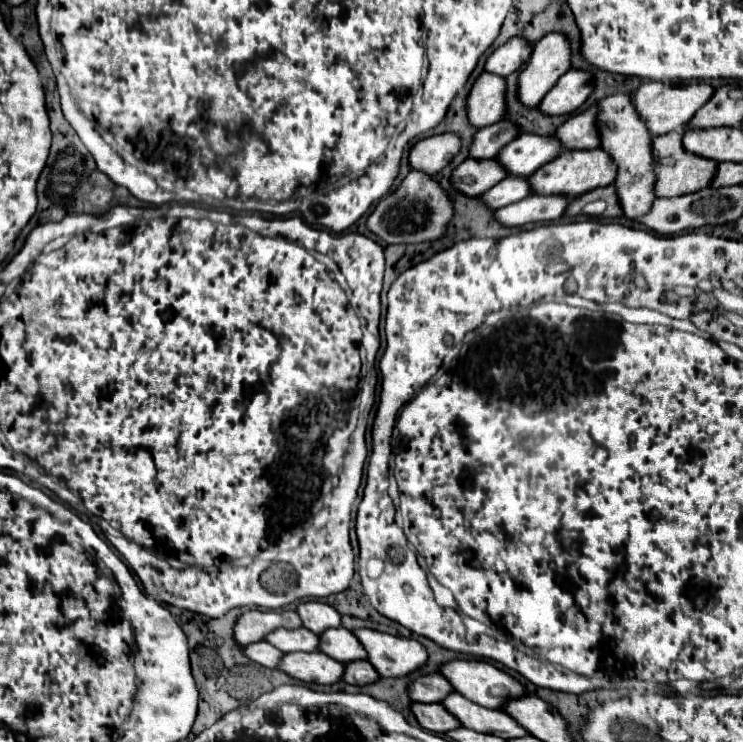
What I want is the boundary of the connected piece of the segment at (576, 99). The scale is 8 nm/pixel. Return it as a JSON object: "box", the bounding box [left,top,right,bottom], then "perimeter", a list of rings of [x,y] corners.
{"box":[538,70,592,116],"perimeter":[[[568,70],[560,76],[560,82],[544,96],[538,110],[544,116],[564,116],[572,114],[584,104],[592,92],[592,76],[584,70]]]}

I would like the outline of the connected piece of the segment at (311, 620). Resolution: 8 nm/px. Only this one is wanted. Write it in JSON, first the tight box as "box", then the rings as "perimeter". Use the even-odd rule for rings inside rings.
{"box":[296,602,340,634],"perimeter":[[[304,602],[304,604],[298,604],[296,614],[300,616],[302,626],[312,630],[314,634],[322,634],[322,630],[340,626],[340,614],[334,612],[334,608],[324,604],[324,602]]]}

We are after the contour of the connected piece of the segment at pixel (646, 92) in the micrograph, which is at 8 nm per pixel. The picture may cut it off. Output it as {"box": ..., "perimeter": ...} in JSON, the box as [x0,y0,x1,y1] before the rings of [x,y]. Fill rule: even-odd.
{"box":[632,82,714,136],"perimeter":[[[644,82],[634,94],[632,94],[632,102],[634,108],[638,110],[638,116],[644,120],[648,132],[652,136],[662,136],[668,134],[672,130],[682,132],[682,126],[686,126],[686,122],[690,122],[690,118],[694,116],[694,110],[698,110],[698,106],[702,106],[702,102],[706,102],[706,98],[710,98],[710,94],[714,92],[712,86],[708,84],[662,84],[662,82]]]}

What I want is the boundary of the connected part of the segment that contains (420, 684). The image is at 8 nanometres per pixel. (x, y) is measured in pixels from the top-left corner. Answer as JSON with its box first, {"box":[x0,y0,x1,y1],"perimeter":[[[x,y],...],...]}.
{"box":[408,674,454,702],"perimeter":[[[440,674],[420,676],[408,686],[408,696],[414,702],[440,702],[450,692],[454,692],[454,688]]]}

